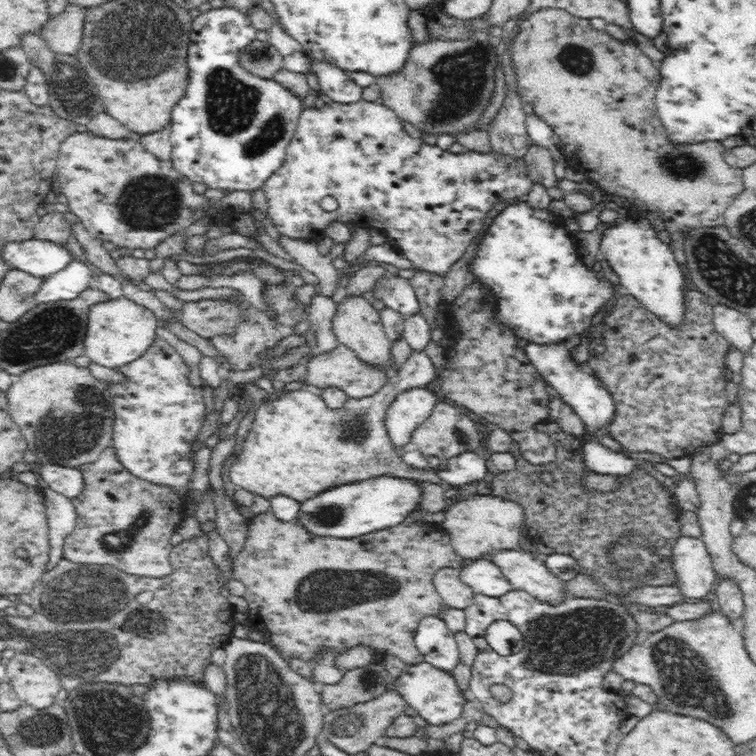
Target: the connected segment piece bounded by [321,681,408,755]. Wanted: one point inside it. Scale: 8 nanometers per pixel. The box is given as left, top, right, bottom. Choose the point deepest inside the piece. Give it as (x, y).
(353, 730)

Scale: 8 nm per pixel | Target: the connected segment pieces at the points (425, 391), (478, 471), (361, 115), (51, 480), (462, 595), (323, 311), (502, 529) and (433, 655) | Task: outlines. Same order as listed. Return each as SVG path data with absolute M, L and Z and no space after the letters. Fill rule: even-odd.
M435 386L411 388L400 392L385 412L385 427L394 450L411 442L411 434L424 422L437 405Z
M463 452L443 460L443 465L437 469L437 473L448 487L460 487L487 481L492 468L489 461L482 459L478 452Z
M361 99L356 104L334 102L320 109L303 109L296 132L287 148L286 160L262 186L268 199L267 214L278 234L290 238L317 240L330 222L358 222L360 227L382 228L383 234L398 251L413 262L414 268L424 269L440 276L466 252L472 239L482 228L488 211L500 201L522 197L534 186L528 180L528 168L522 160L512 160L512 156L480 154L467 151L452 154L437 145L424 143L421 137L412 138L400 124L401 118L386 105ZM332 196L338 202L336 210L328 212L320 205L320 200ZM412 240L424 246L434 244L434 248L416 248Z
M41 464L39 477L46 482L49 489L70 499L79 497L84 488L82 473L76 467L65 467L57 464Z
M444 568L433 577L433 586L441 597L442 604L464 610L472 604L474 592L460 579L460 570Z
M317 294L312 298L306 310L305 318L309 322L309 328L315 332L316 346L312 348L308 356L324 354L334 350L339 342L332 333L332 320L336 314L337 305L327 295Z
M482 491L470 497L470 500L458 500L450 503L447 510L444 511L444 522L440 528L450 538L450 543L454 551L458 553L465 561L474 561L485 558L502 550L519 549L520 536L522 536L522 524L526 514L522 514L522 508L513 501L494 497Z
M439 614L421 618L413 642L416 642L422 660L442 671L451 673L455 664L461 660L455 632L446 626Z

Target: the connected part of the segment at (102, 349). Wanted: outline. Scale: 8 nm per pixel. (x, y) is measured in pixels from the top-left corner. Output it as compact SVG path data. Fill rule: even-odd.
M124 296L96 304L88 313L84 355L88 356L92 363L111 369L131 364L132 361L142 357L147 352L147 348L153 345L158 336L156 328L160 325L160 320L151 310Z

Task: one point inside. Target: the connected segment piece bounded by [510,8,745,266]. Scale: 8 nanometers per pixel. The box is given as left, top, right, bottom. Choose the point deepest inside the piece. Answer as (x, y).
(598, 95)

